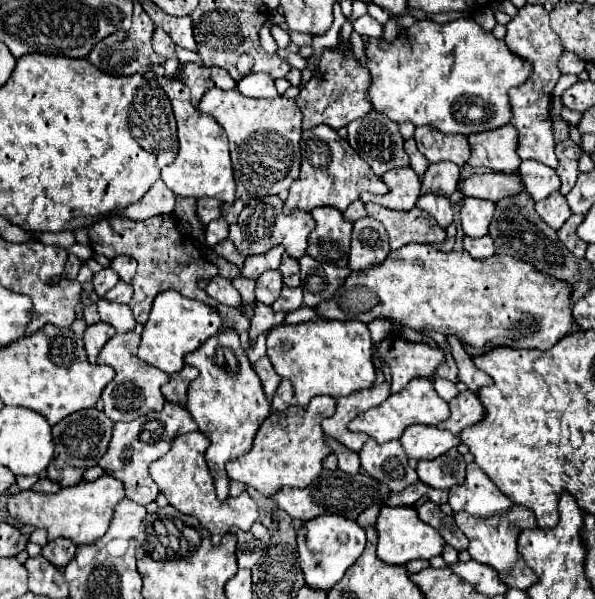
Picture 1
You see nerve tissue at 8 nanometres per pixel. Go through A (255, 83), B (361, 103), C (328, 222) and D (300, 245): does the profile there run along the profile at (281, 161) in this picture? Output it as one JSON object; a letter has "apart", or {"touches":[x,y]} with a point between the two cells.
{"A":{"touches":[254,96]},"B":{"touches":[300,113]},"C":"apart","D":{"touches":[261,197]}}

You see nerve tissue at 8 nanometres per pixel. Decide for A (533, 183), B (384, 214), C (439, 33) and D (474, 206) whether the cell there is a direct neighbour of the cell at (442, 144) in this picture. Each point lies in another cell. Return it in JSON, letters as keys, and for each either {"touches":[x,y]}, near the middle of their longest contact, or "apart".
{"A":"apart","B":"apart","C":{"touches":[441,131]},"D":"apart"}

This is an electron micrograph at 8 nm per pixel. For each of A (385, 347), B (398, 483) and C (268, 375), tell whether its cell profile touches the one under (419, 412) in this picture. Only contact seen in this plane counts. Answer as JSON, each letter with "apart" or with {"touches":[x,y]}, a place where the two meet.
{"A":{"touches":[409,381]},"B":{"touches":[384,442]},"C":"apart"}

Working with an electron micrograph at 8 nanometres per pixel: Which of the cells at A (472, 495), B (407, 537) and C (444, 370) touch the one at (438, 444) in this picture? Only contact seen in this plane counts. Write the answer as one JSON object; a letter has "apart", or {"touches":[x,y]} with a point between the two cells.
{"A":"apart","B":"apart","C":"apart"}

